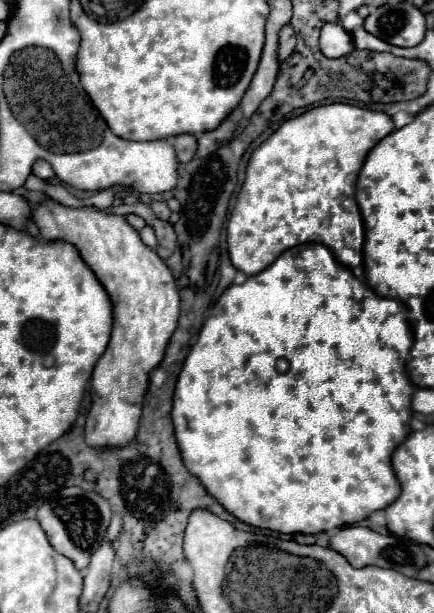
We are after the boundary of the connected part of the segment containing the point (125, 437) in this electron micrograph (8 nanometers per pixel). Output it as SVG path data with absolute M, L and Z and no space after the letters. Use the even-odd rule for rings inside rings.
M50 200L50 202L40 204L34 210L34 222L40 228L44 242L62 240L62 242L72 244L110 296L112 312L114 312L112 340L92 374L92 406L90 406L90 412L86 418L84 440L88 446L92 446L96 450L124 448L124 444L130 444L136 438L136 428L138 428L140 416L142 416L142 400L148 392L150 372L154 368L158 368L160 360L164 358L168 340L178 326L180 298L178 298L176 282L174 282L170 270L166 268L164 260L158 258L158 254L154 250L150 250L148 246L142 244L138 232L124 222L124 216L110 216L96 208L80 208L80 210L66 208L62 204Z

